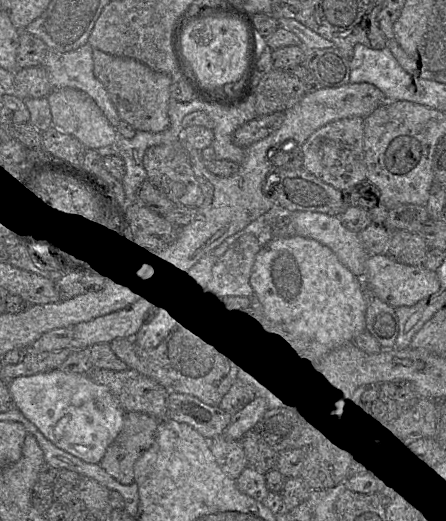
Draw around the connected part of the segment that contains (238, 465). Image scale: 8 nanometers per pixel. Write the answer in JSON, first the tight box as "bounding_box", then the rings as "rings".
{"bounding_box":[209,435,248,480],"rings":[[[220,435],[209,440],[210,449],[223,472],[237,480],[248,466],[248,461],[241,441]]]}

